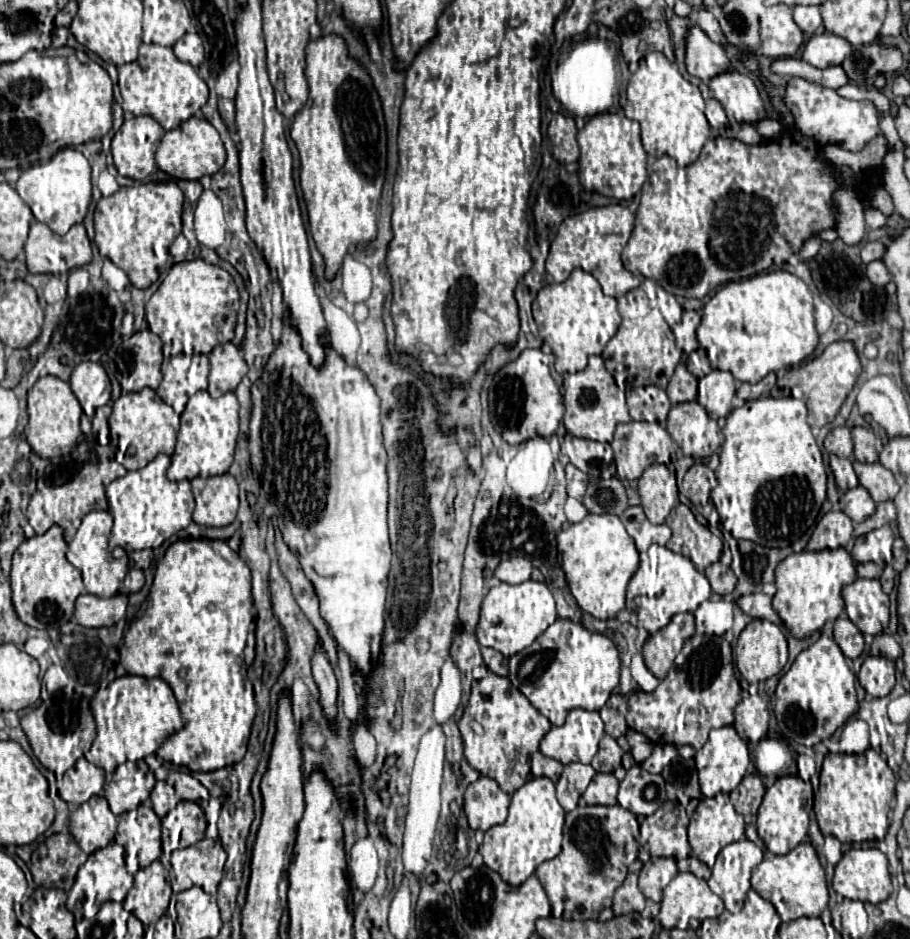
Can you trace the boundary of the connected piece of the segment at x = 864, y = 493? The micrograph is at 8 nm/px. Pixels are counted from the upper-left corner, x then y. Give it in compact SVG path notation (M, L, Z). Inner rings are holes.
M856 486L856 488L848 490L841 498L840 506L854 523L866 520L876 510L876 502L872 500L870 492L862 486Z

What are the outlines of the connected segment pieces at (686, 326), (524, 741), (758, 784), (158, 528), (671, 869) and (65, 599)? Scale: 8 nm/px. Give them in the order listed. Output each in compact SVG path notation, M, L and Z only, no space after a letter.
M684 312L682 320L678 324L672 326L672 332L676 336L676 346L690 354L698 348L698 340L696 340L696 328L700 324L700 312Z
M488 672L486 678L472 684L470 702L458 726L464 738L464 756L470 766L488 778L494 778L504 792L512 794L530 778L530 756L538 750L540 740L552 724L510 684L508 678Z
M756 774L744 776L740 786L732 794L734 808L744 816L746 814L756 814L762 798L764 798L764 792L766 792L766 788L764 788L760 776L756 776Z
M158 454L148 466L128 472L126 476L114 480L106 488L108 512L114 518L114 528L110 536L112 548L116 546L124 550L158 548L162 542L192 522L194 498L190 482L188 480L170 482L166 478L168 466L170 466L170 456Z
M650 858L640 870L638 882L640 882L642 894L652 902L660 902L662 890L676 874L678 874L678 868L674 858Z
M52 526L46 534L24 540L12 560L12 602L18 618L40 630L60 628L74 614L74 602L84 592L80 570L66 560L68 544L60 526Z

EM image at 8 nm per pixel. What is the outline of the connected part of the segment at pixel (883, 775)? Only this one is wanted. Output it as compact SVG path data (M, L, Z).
M868 748L862 754L828 754L820 772L820 788L814 800L814 812L818 826L824 836L834 836L840 842L864 842L864 840L884 840L888 830L890 798L894 794L894 772L878 752Z

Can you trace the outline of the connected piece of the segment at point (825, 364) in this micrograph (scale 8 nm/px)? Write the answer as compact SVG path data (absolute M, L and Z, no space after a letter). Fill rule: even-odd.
M838 340L828 344L818 358L812 358L799 368L789 370L784 377L786 382L781 382L785 386L781 387L789 389L792 397L804 400L808 406L808 424L812 428L814 426L822 428L836 418L840 406L844 404L846 396L854 388L860 372L862 372L862 366L860 366L854 344L848 340Z

